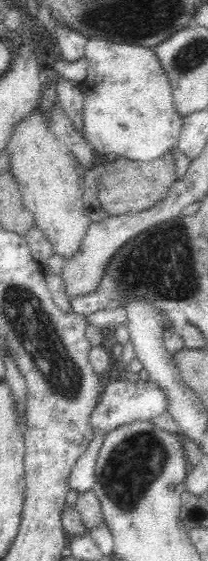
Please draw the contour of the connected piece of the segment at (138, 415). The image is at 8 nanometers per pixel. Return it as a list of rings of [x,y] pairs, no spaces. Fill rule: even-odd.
[[[111,372],[106,376],[104,390],[92,408],[88,423],[94,429],[94,434],[108,434],[112,429],[134,421],[149,421],[152,418],[167,412],[167,398],[162,388],[158,388],[151,380],[138,380],[131,383],[128,379],[120,380],[118,374]]]

